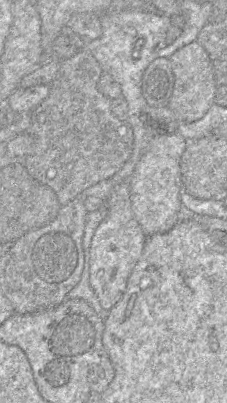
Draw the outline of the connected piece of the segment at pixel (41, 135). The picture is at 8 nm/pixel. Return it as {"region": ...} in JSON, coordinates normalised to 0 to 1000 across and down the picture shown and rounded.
{"region":[[[352,122],[322,141],[269,151],[264,169],[220,208],[216,236],[141,275],[128,333],[145,342],[145,367],[101,409],[154,447],[247,479],[269,511],[352,486],[388,464],[485,444],[542,414],[586,372],[581,313],[502,285],[489,248],[432,223],[449,181],[423,144],[383,122]]]}

